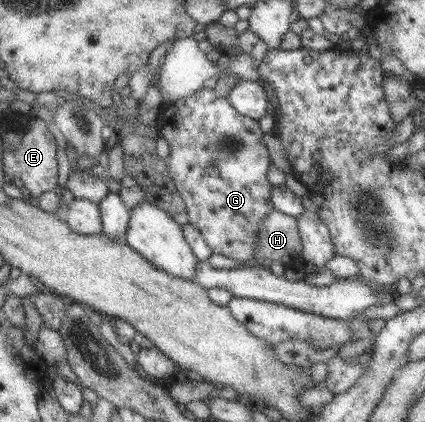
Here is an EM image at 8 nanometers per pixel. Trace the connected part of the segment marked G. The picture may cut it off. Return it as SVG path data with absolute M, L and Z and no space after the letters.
M213 88L198 89L193 95L187 96L181 100L176 100L173 105L162 107L158 119L155 120L154 128L156 129L157 137L163 138L169 144L169 155L163 161L163 167L169 174L173 187L178 191L181 199L184 201L186 214L188 215L188 223L197 228L205 244L211 250L211 254L221 255L231 258L240 263L250 263L253 256L253 249L257 247L256 233L260 219L273 211L273 206L270 200L270 187L272 186L267 179L267 170L271 165L267 148L263 144L263 132L259 129L258 123L250 118L237 113L233 107L229 105L224 97L217 97Z

